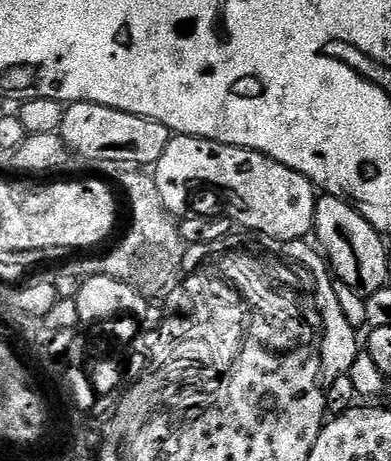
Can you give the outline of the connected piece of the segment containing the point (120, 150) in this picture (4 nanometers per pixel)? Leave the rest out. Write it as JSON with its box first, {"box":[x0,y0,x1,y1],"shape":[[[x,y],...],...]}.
{"box":[59,102,174,168],"shape":[[[73,102],[64,111],[59,136],[75,157],[88,162],[132,162],[128,164],[136,168],[152,168],[174,134],[158,120],[93,102]]]}

